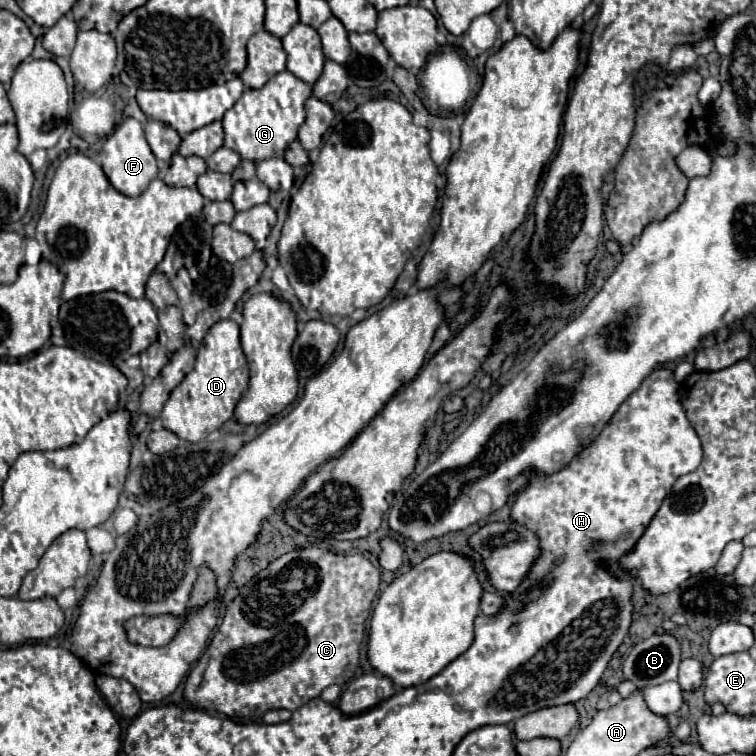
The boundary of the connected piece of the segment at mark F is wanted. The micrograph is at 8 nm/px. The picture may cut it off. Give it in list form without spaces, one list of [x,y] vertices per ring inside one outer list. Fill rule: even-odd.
[[[124,119],[116,127],[116,131],[106,139],[98,157],[100,157],[100,165],[102,165],[108,181],[112,183],[112,187],[128,197],[138,197],[140,193],[144,193],[146,187],[150,185],[150,181],[158,173],[156,157],[154,157],[154,153],[150,153],[150,145],[146,145],[144,127],[136,119]]]

